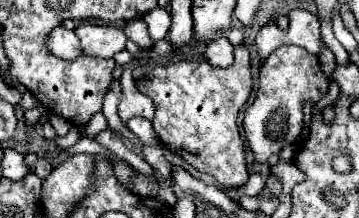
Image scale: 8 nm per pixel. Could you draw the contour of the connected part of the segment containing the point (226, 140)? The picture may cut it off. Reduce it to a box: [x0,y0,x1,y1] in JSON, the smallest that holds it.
[138,46,252,186]

